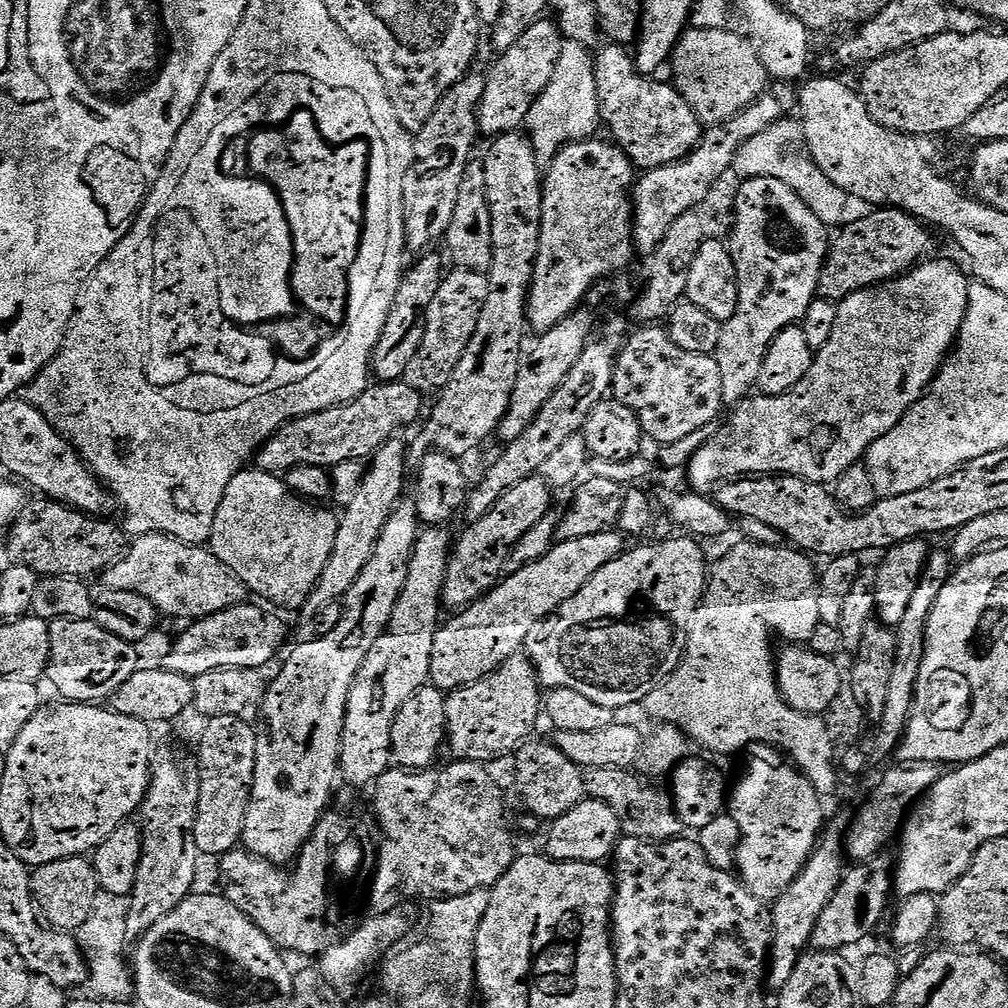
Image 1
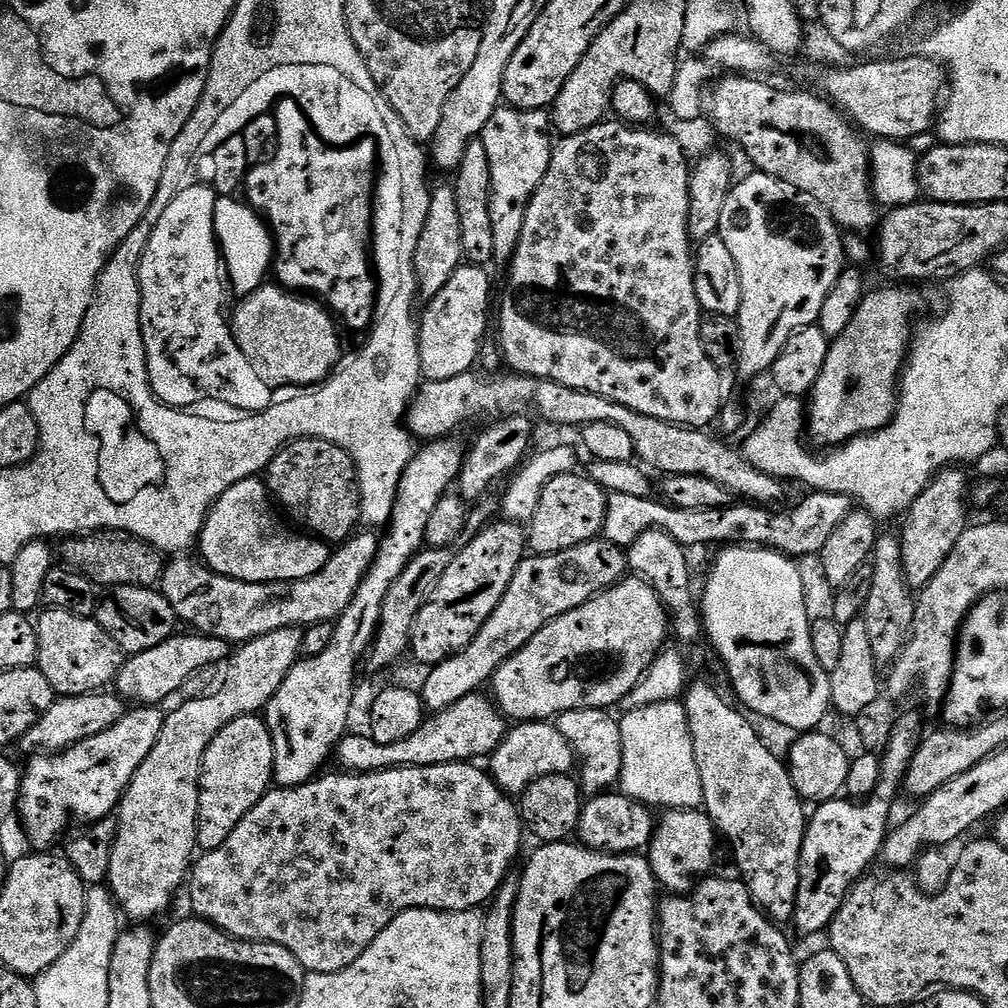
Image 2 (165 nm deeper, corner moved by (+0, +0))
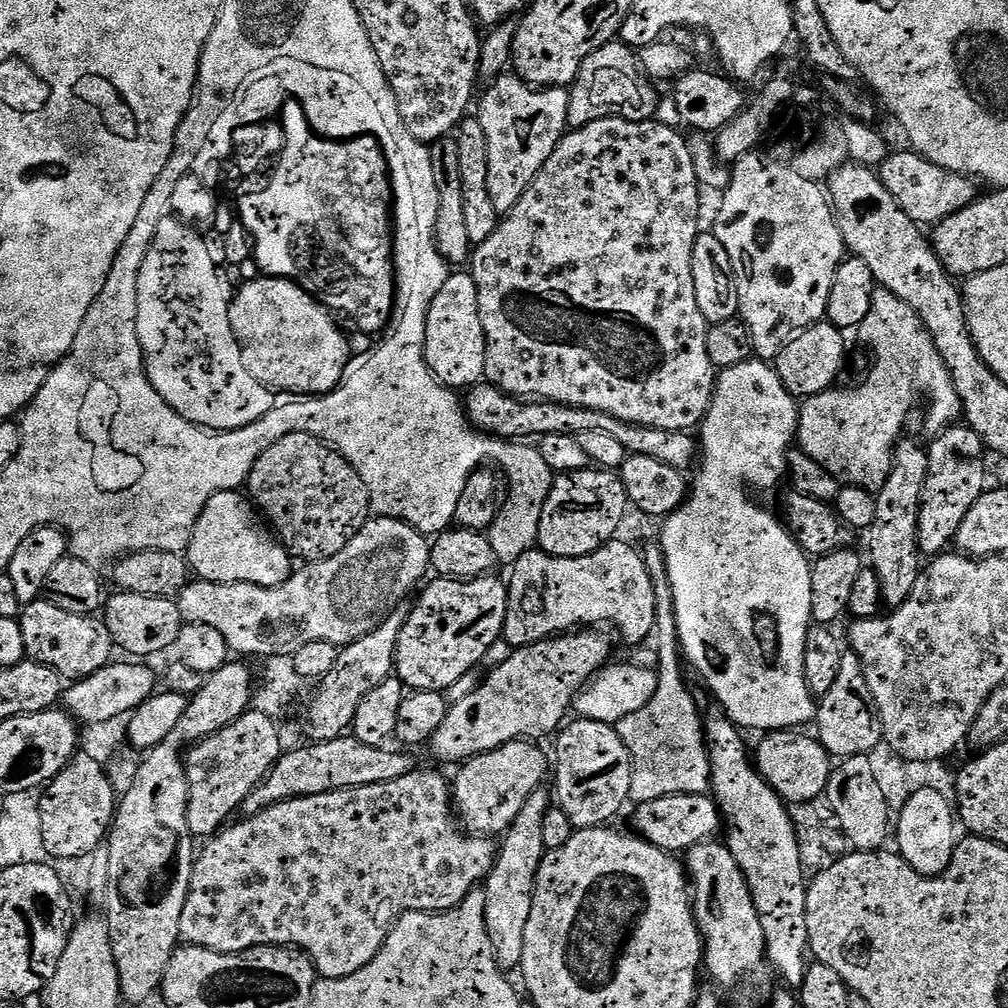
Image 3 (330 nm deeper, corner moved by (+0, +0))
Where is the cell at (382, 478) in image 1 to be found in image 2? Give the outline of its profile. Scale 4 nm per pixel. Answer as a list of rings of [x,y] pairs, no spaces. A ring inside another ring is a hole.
[[[283,628],[282,630],[274,630],[270,634],[262,634],[258,638],[249,640],[248,643],[239,645],[229,655],[226,663],[222,668],[222,678],[224,681],[220,684],[220,689],[209,691],[195,700],[185,699],[171,713],[165,715],[162,730],[157,734],[154,742],[154,750],[150,750],[150,754],[146,754],[146,762],[142,762],[142,766],[138,766],[138,770],[134,774],[134,778],[128,783],[128,788],[124,792],[124,796],[120,799],[120,807],[118,809],[118,819],[116,822],[116,841],[114,842],[114,850],[110,854],[110,870],[108,871],[107,887],[112,893],[112,899],[116,901],[119,911],[125,917],[128,916],[132,922],[152,922],[155,916],[160,916],[172,904],[172,899],[176,896],[176,891],[185,887],[186,881],[190,876],[190,869],[194,863],[194,857],[197,855],[196,846],[196,820],[198,818],[198,798],[200,797],[200,767],[202,766],[202,758],[206,754],[206,750],[210,746],[210,742],[214,742],[214,738],[222,731],[230,722],[234,722],[234,718],[242,718],[243,716],[251,716],[260,714],[265,711],[270,702],[270,698],[274,698],[274,694],[278,690],[278,686],[282,686],[282,682],[286,678],[286,674],[290,674],[290,670],[296,665],[297,660],[301,659],[300,647],[302,646],[303,631],[298,628]]]

